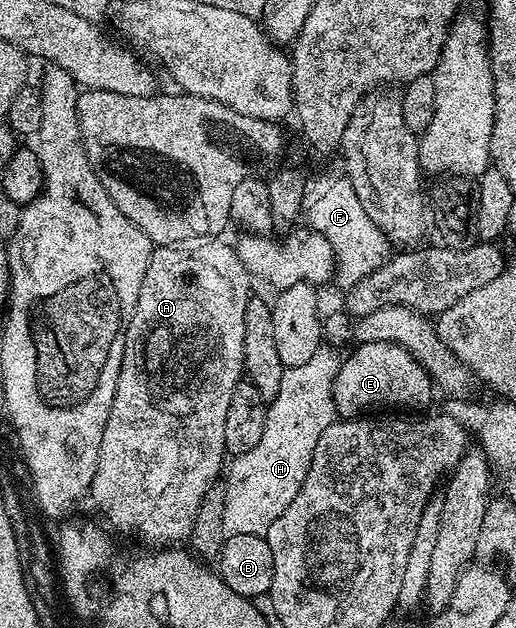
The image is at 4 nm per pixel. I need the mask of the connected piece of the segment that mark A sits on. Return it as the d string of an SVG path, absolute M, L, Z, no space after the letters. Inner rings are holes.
M194 239L180 241L177 245L158 245L149 256L147 271L143 275L143 287L139 287L139 299L135 303L133 318L125 336L125 350L119 367L115 395L111 411L107 415L107 427L103 427L103 443L99 447L97 470L89 484L88 496L93 497L94 507L105 516L104 524L110 530L118 529L121 533L134 533L135 536L142 537L149 547L173 547L188 538L203 495L207 493L208 488L218 482L227 461L224 424L227 423L227 407L231 402L232 392L243 381L245 372L243 327L247 303L251 296L251 278L243 263L237 258L236 248L232 244L224 245L223 242L221 239Z

